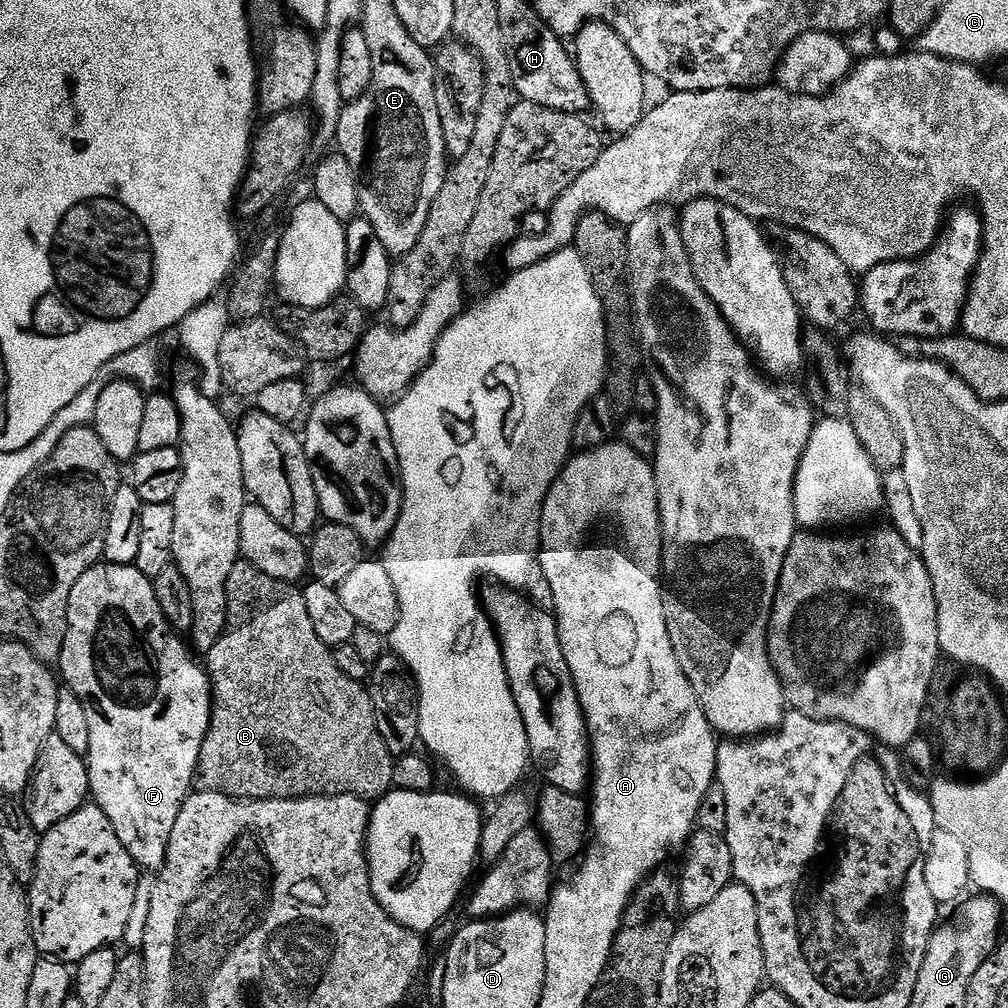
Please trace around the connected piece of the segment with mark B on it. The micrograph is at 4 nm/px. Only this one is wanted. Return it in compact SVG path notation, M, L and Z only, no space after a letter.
M241 559L230 570L230 582L226 582L226 598L228 599L228 624L224 628L223 638L216 643L214 650L207 653L206 671L212 681L212 722L202 744L198 780L207 791L221 792L233 796L235 800L297 800L303 796L362 796L369 802L375 802L381 796L388 795L393 787L394 766L396 760L382 734L379 733L375 716L375 706L369 689L352 676L347 676L335 660L333 649L326 647L322 638L318 638L314 630L314 622L310 622L310 614L306 610L306 598L303 591L295 584L288 584L278 578L270 578L270 574L262 574L258 566Z

